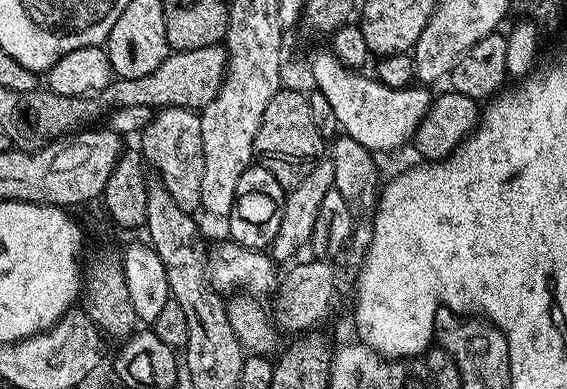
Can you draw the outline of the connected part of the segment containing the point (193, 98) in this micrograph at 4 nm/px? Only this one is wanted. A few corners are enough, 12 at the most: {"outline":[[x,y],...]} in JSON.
{"outline":[[222,45],[171,52],[112,81],[116,107],[202,111],[227,76]]}

